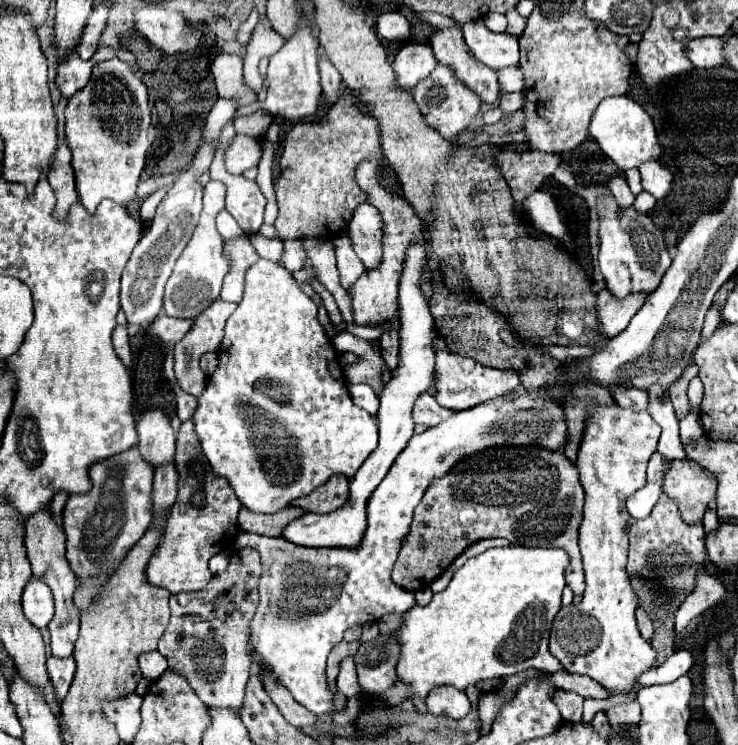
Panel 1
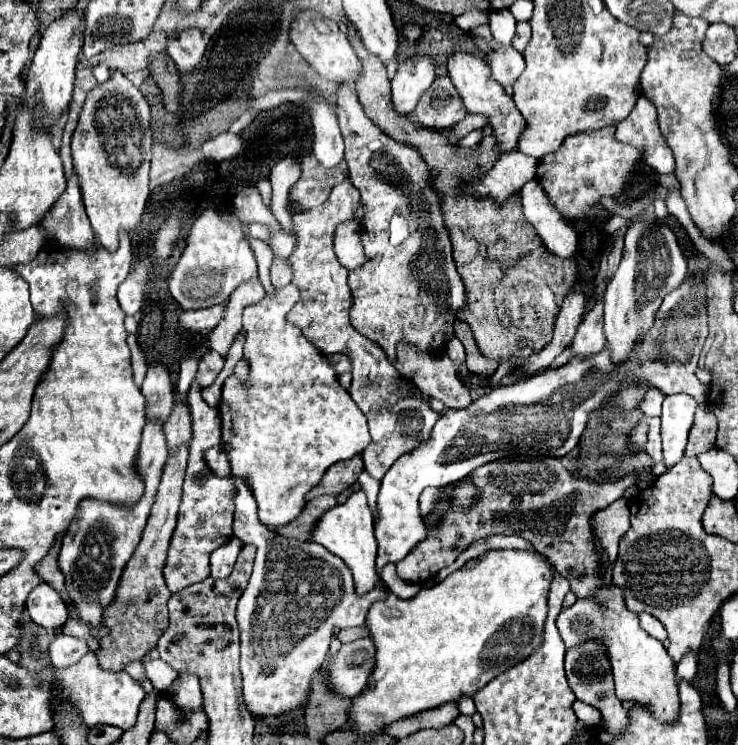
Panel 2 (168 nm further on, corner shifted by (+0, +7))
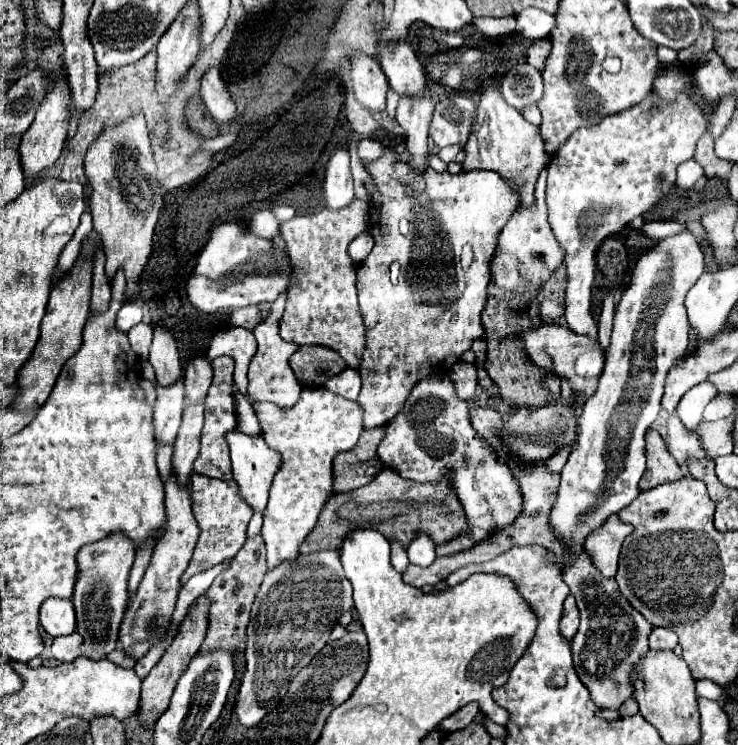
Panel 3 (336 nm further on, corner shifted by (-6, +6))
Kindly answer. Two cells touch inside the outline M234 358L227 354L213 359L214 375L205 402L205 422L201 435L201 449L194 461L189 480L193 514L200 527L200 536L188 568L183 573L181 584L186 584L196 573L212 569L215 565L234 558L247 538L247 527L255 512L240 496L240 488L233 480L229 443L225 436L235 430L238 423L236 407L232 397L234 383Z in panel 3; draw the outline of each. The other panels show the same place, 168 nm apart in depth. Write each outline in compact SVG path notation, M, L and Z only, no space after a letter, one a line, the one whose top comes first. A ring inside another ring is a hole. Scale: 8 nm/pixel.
M227 354L217 355L216 359L213 359L214 375L207 397L204 400L205 422L201 435L201 449L193 465L193 472L210 477L211 479L221 479L223 481L233 480L229 443L225 440L225 436L230 431L235 430L238 423L238 419L236 419L236 407L234 407L234 397L232 397L234 369L234 358Z
M192 472L189 480L193 514L200 527L200 536L192 554L188 568L183 573L181 584L186 584L196 573L212 569L215 565L234 558L247 538L247 527L255 512L245 499L240 496L240 488L236 481L211 479Z

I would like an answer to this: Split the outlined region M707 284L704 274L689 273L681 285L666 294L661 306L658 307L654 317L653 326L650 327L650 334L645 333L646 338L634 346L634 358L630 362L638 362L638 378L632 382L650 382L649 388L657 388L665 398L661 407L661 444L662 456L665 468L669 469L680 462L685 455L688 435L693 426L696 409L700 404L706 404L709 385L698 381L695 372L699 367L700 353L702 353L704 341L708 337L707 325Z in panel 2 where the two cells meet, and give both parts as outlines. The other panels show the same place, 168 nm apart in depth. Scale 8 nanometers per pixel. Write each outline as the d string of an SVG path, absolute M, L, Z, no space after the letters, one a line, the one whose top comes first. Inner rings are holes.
M689 273L681 285L666 294L654 317L650 334L634 346L634 358L630 362L638 362L638 378L632 382L650 382L649 388L657 388L663 395L685 393L706 404L709 385L698 381L695 372L699 367L700 353L704 341L708 337L707 325L707 284L704 274Z
M689 394L665 395L661 407L661 444L665 468L673 467L685 455L688 435L699 405Z

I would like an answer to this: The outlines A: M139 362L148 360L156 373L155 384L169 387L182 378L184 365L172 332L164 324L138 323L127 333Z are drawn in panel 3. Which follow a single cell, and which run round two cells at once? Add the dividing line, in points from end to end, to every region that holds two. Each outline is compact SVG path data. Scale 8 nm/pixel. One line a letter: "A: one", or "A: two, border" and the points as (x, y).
A: two, border (151, 324), (152, 338), (148, 350), (148, 359)

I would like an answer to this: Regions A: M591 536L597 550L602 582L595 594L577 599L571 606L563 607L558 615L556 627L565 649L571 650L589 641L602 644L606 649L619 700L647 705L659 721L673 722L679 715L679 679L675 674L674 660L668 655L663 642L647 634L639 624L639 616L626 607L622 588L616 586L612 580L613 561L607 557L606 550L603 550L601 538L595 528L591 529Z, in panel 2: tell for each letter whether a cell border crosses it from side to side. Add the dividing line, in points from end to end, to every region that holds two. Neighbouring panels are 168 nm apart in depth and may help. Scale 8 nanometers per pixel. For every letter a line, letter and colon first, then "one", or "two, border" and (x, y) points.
A: one

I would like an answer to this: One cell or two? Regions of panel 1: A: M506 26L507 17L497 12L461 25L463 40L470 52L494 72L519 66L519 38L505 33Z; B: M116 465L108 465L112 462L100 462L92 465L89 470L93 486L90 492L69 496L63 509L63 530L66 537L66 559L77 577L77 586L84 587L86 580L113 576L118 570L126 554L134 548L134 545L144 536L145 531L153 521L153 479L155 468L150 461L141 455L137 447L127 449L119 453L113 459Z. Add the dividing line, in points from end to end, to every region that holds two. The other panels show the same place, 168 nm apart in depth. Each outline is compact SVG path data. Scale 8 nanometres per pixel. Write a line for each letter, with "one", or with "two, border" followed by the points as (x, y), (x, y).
A: two, border (483, 19), (483, 22), (491, 30), (504, 32)
B: one

